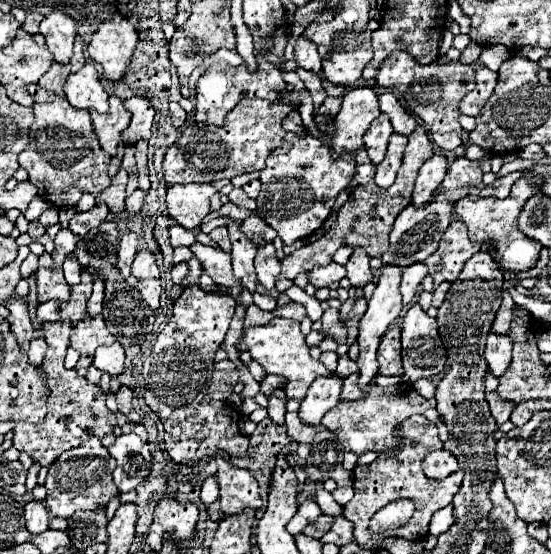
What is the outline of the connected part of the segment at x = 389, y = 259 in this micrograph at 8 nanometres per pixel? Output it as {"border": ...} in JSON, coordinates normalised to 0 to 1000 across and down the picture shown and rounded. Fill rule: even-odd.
{"border":[[[826,285],[819,292],[819,300],[811,303],[811,314],[808,314],[808,329],[800,332],[800,350],[793,350],[782,365],[768,368],[768,372],[735,372],[721,397],[717,397],[717,408],[713,408],[713,419],[706,426],[706,455],[699,455],[699,462],[691,466],[695,477],[721,477],[721,480],[742,480],[750,473],[768,473],[775,462],[782,462],[793,444],[797,444],[797,433],[804,430],[811,408],[819,404],[819,390],[822,390],[822,368],[829,361],[829,350],[837,357],[848,354],[848,350],[869,350],[873,356],[895,354],[906,359],[917,359],[927,347],[931,329],[946,318],[946,310],[931,310],[931,314],[920,314],[913,318],[909,325],[898,325],[898,336],[880,336],[873,318],[877,310],[869,303],[858,300],[826,300],[826,296],[855,296],[855,289],[848,285]],[[855,318],[858,318],[858,329],[855,329]]]}

